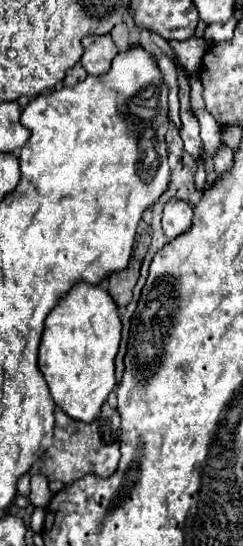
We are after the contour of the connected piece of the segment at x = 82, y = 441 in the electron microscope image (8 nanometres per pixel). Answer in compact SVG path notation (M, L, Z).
M108 403L102 405L100 415L92 423L80 423L72 417L64 415L62 409L56 407L54 411L56 423L54 423L54 439L52 445L40 455L40 459L32 465L30 475L44 475L48 481L62 481L72 483L86 473L96 473L100 477L110 477L120 461L118 441L120 441L120 415L116 409L112 409Z

